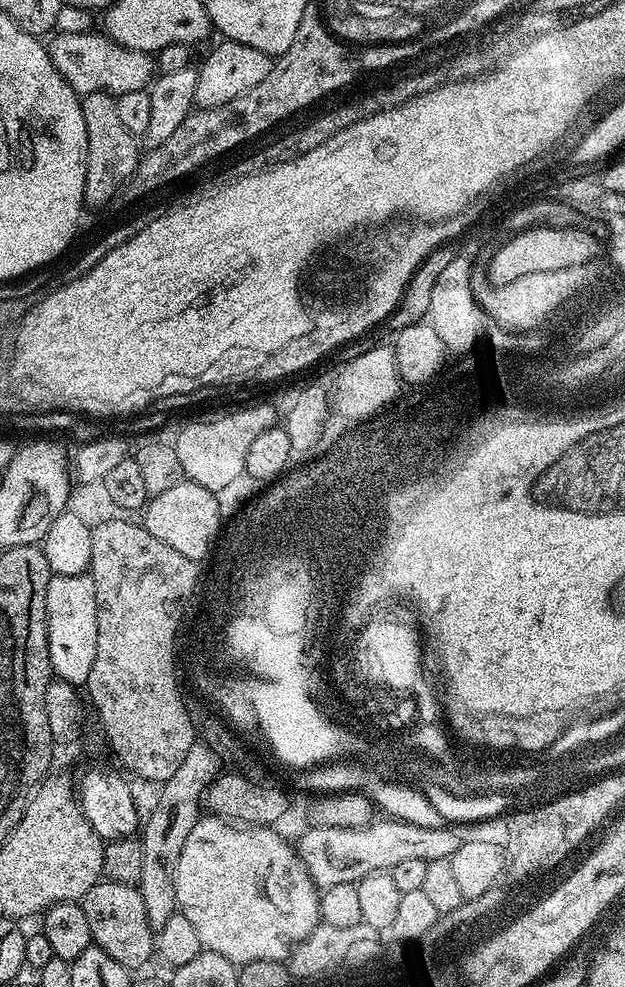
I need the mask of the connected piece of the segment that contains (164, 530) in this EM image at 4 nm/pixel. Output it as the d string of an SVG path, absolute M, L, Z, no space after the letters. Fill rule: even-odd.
M185 478L178 486L170 486L170 490L149 499L142 512L144 529L154 538L166 542L166 546L178 550L178 554L187 553L205 559L217 543L218 533L222 528L220 504L216 500L219 500L217 493Z

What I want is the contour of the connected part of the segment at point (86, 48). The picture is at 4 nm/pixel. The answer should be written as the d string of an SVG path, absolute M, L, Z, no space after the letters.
M64 32L48 46L55 68L79 96L107 92L113 96L145 89L155 75L155 59L151 53L132 51L114 43L107 35L88 32Z

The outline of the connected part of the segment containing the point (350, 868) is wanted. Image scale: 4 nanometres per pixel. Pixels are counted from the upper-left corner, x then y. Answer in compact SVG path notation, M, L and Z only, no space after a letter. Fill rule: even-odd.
M388 818L386 822L373 821L360 828L312 826L296 842L296 851L313 883L320 888L353 884L366 874L389 871L407 859L422 858L428 863L436 859L450 858L466 840L465 834L452 826L422 827L410 822Z

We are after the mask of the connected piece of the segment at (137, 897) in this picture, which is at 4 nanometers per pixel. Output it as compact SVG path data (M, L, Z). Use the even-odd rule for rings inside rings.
M101 879L84 895L82 907L90 926L93 945L101 948L114 962L123 968L135 970L154 956L154 929L146 918L146 906L142 902L139 887L134 884Z

